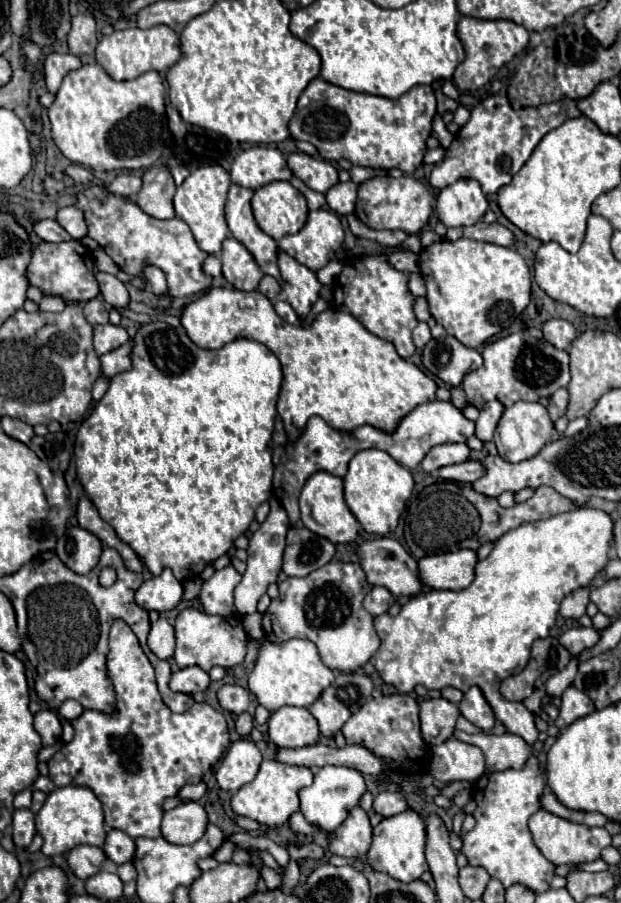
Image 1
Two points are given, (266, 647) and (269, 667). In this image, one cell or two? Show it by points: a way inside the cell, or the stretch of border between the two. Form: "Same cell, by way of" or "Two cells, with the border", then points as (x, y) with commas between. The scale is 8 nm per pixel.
Same cell, by way of (263, 659)

